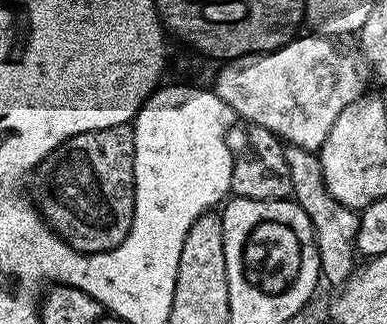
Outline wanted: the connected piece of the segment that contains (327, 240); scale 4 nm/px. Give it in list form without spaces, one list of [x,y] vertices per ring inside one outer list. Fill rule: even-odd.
[[[287,146],[285,149],[285,160],[289,163],[291,198],[303,209],[305,216],[309,216],[311,227],[315,233],[315,243],[319,253],[319,268],[322,277],[326,281],[328,278],[329,281],[335,282],[334,284],[342,284],[357,269],[357,261],[355,262],[355,258],[357,259],[355,233],[359,227],[359,214],[348,208],[345,204],[341,204],[341,200],[337,200],[333,196],[333,192],[329,192],[329,188],[325,188],[325,172],[321,172],[321,160],[316,151],[297,148],[296,146]]]

